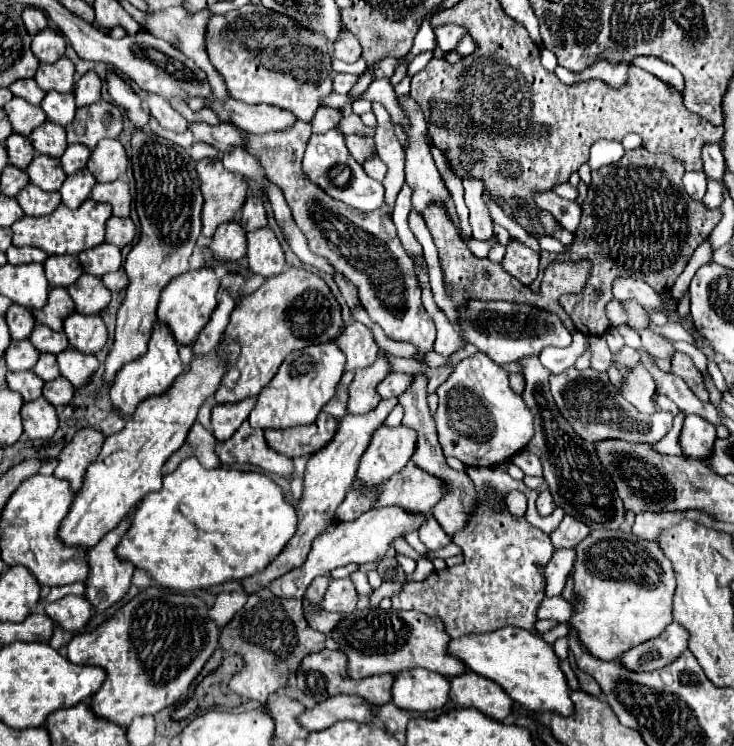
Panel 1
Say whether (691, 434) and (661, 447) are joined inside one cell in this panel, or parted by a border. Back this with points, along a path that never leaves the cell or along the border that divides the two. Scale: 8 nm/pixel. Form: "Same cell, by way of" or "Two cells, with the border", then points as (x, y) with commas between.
Two cells, with the border (685, 456), (685, 451), (682, 449), (682, 446), (680, 445), (680, 435), (684, 426), (684, 419), (686, 418), (686, 415)

